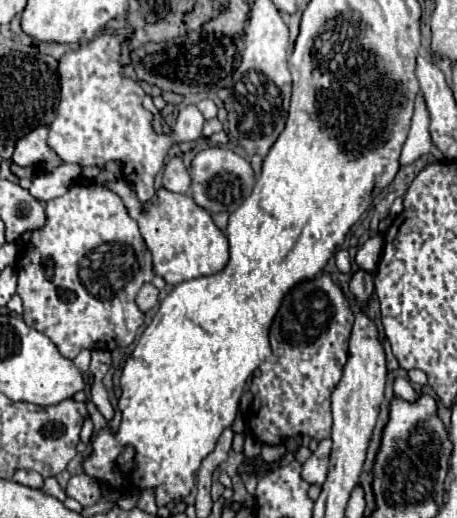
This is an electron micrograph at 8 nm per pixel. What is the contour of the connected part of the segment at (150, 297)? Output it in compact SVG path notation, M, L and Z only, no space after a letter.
M144 284L136 296L136 304L142 312L154 308L158 304L158 288L154 288L152 284Z

